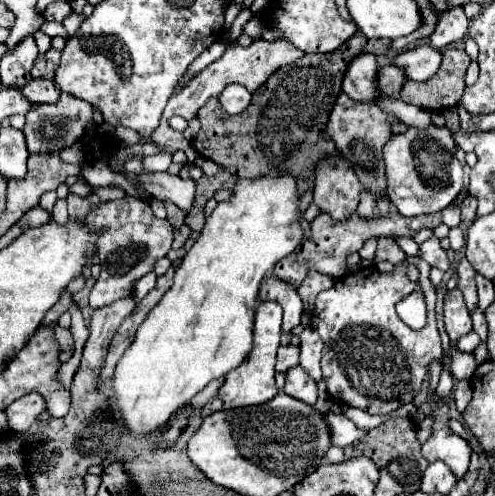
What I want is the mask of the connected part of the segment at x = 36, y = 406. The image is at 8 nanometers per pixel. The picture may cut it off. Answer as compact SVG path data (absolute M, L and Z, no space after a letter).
M28 393L20 397L18 401L10 403L6 407L6 417L8 417L8 427L16 433L24 433L30 429L30 425L36 421L36 417L44 411L46 403L38 393Z

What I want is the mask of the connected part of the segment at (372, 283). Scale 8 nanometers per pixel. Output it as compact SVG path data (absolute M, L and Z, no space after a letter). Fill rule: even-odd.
M406 257L390 273L380 273L376 267L362 267L356 273L340 277L334 287L318 293L310 325L324 341L322 377L334 401L358 407L370 415L388 415L412 403L418 395L430 363L442 359L442 341L434 315L436 289L428 273L430 265L426 261ZM408 265L418 267L418 281L408 279ZM418 289L424 293L428 307L428 325L422 331L410 329L396 315L396 303Z

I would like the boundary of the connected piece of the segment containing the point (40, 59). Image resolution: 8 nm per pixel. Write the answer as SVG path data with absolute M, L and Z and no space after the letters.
M50 47L46 53L40 53L34 61L34 67L32 67L32 77L44 77L44 79L52 79L54 73L56 73L56 67L58 67L58 61L60 61L60 51L56 51L54 47Z

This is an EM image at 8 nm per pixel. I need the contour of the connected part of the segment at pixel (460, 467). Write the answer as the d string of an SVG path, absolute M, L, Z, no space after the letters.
M438 405L430 415L434 417L434 425L432 435L422 445L422 457L426 457L426 461L444 461L452 469L452 473L462 479L470 463L470 447L462 437L450 431L448 405Z

